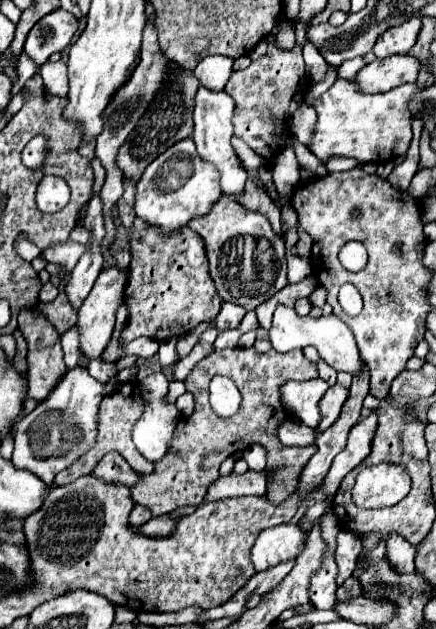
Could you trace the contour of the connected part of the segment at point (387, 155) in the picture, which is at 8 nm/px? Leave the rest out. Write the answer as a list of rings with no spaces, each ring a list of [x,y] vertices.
[[[337,79],[329,91],[325,91],[315,101],[317,111],[317,127],[315,137],[309,145],[309,149],[323,161],[331,155],[339,157],[353,157],[359,163],[369,161],[391,161],[399,155],[405,155],[411,143],[411,115],[407,113],[407,101],[419,93],[417,83],[399,85],[387,93],[363,93],[351,79]]]

